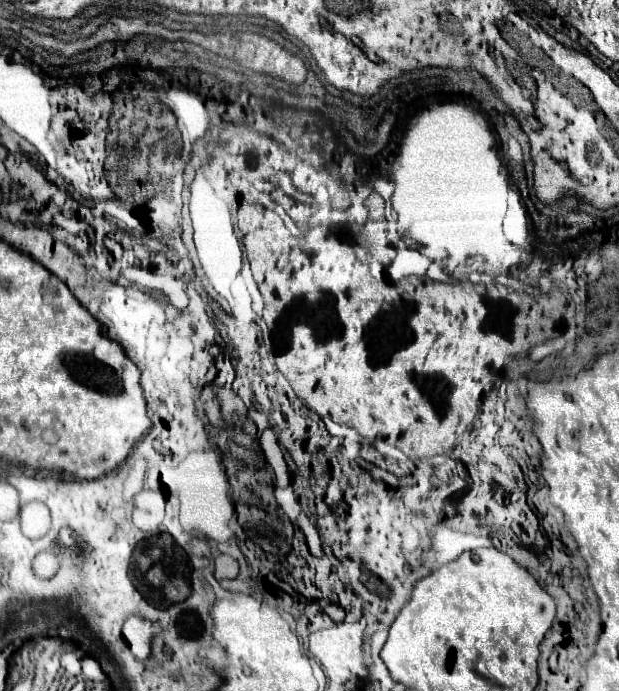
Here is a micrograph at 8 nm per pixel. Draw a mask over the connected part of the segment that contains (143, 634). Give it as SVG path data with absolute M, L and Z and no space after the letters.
M131 617L123 625L123 637L127 639L127 643L129 643L129 647L137 659L149 657L151 637L155 633L159 633L159 625L147 623L145 619L139 619L139 617Z

